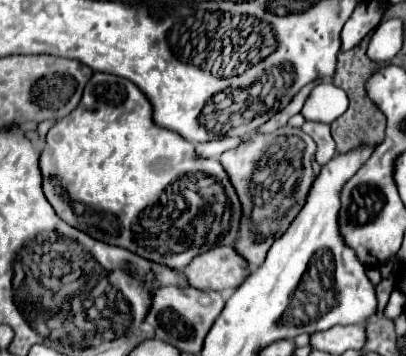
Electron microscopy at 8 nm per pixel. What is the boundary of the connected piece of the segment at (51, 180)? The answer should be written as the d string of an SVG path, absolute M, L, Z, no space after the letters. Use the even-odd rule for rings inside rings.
M92 73L78 107L70 115L56 121L48 131L46 145L40 155L40 171L44 195L54 207L56 215L98 241L126 247L144 259L152 259L174 269L186 267L196 257L184 269L184 275L192 287L202 291L234 291L250 275L250 263L246 263L246 259L242 259L234 247L220 247L234 245L234 239L238 239L238 223L242 219L242 203L238 203L238 195L224 167L216 159L198 159L190 141L176 131L156 125L152 119L150 101L128 79L114 77L110 73ZM182 181L204 181L198 185L212 189L204 193L198 203L188 203L188 199L182 195ZM200 219L204 219L204 233L194 233Z

